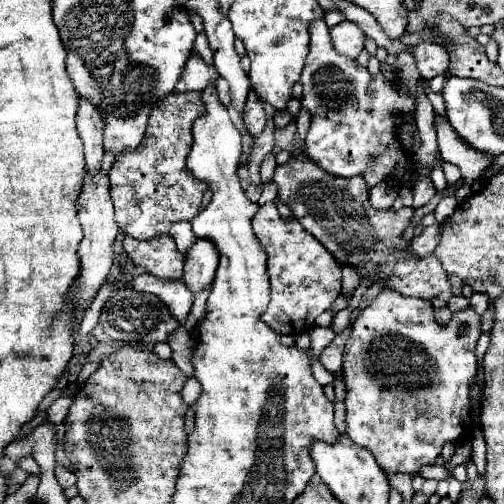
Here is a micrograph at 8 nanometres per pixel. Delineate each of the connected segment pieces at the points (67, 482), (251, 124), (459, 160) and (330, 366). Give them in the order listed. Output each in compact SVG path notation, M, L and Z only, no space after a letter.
M57 464L57 466L55 466L55 476L57 476L57 480L59 480L59 484L61 484L63 488L67 488L67 486L73 486L73 484L75 484L75 474L73 474L69 468L61 466L61 464Z
M253 90L249 92L243 120L245 120L247 134L251 138L257 138L265 128L265 112L263 112L263 106L261 106L261 102L259 102L259 98L257 98L257 94Z
M438 113L435 116L437 144L441 156L445 162L451 162L461 168L463 178L467 180L463 188L455 192L457 200L461 202L465 196L471 194L471 182L475 182L481 176L481 170L489 166L493 160L489 154L479 154L477 150L469 148L461 138L455 134L455 130L449 126L449 122Z
M349 330L341 332L335 336L335 340L325 348L325 352L319 356L319 362L329 370L339 374L341 372L341 362L343 362L343 348L345 348L345 338L349 338Z

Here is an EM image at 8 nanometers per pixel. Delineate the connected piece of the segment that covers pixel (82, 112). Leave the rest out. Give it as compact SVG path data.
M79 96L77 130L85 144L87 170L89 174L95 174L101 168L103 158L103 120L99 110L95 110L95 106L85 96Z

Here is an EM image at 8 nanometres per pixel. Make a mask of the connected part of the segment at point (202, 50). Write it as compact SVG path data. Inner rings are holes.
M201 32L201 34L197 34L197 40L195 40L195 48L193 48L193 52L197 52L205 62L213 62L213 52L211 52L211 48L209 48L209 42L207 42L207 36L205 36L205 32Z

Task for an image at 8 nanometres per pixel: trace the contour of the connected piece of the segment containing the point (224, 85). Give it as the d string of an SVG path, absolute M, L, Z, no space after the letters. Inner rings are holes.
M219 77L217 79L215 87L217 89L220 102L225 107L228 107L231 101L228 82L225 79Z

